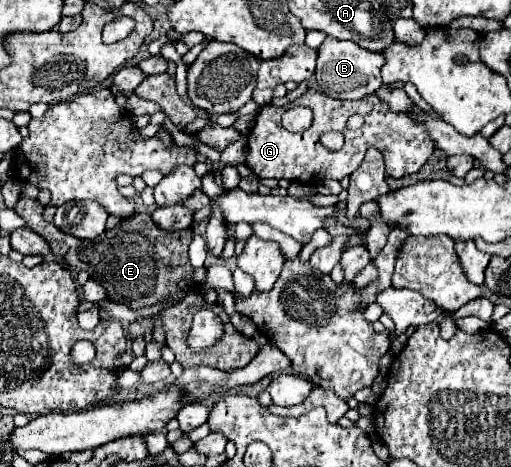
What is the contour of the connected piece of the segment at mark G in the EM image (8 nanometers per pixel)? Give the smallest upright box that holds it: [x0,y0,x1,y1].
[246,89,434,183]

